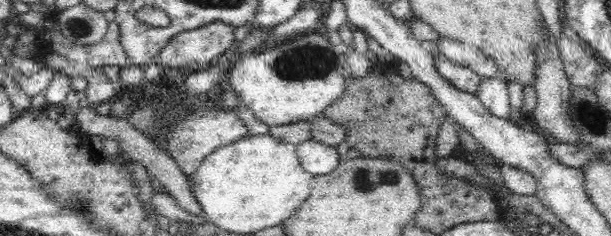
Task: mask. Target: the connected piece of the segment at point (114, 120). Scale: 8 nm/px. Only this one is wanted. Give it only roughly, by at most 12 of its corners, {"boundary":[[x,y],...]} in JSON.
{"boundary":[[80,110],[82,132],[117,141],[179,207],[205,218],[186,176],[126,117]]}

